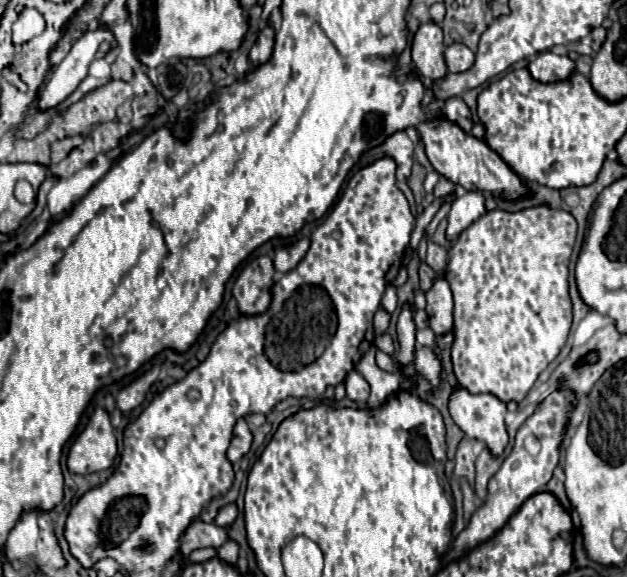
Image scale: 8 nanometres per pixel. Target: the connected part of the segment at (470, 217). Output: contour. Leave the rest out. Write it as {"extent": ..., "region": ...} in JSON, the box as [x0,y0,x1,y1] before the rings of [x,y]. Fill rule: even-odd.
{"extent":[447,192,485,240],"region":[[[467,192],[467,194],[459,196],[453,202],[453,208],[447,216],[447,220],[449,220],[447,238],[455,240],[461,234],[461,230],[465,230],[469,224],[473,224],[483,214],[485,214],[485,206],[483,206],[481,192]]]}

